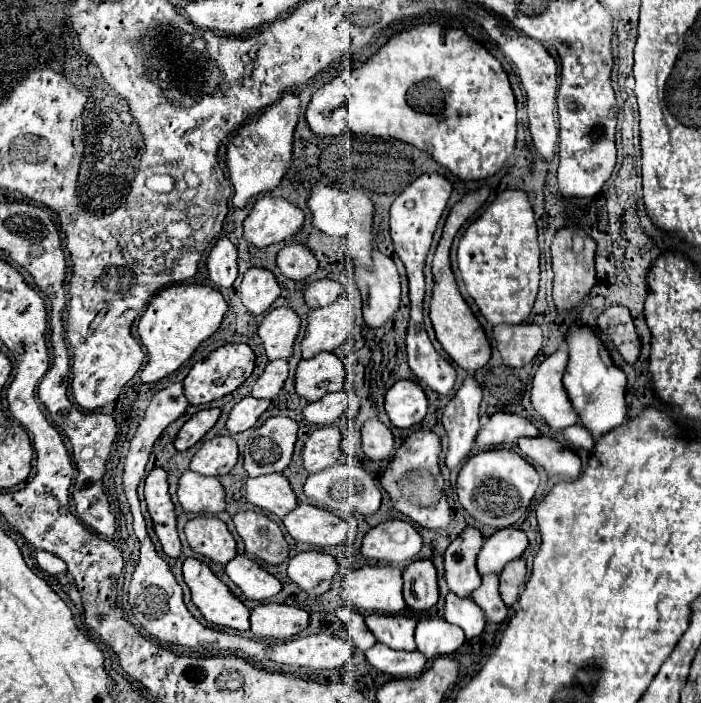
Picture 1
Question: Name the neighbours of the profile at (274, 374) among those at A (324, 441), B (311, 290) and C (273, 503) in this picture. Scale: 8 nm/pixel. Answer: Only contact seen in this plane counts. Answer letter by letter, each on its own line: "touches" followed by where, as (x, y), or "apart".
A: apart
B: apart
C: apart

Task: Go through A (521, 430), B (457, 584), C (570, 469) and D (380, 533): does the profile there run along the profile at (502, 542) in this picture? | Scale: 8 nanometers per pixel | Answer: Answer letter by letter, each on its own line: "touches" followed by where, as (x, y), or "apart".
A: apart
B: touches (476, 559)
C: apart
D: apart

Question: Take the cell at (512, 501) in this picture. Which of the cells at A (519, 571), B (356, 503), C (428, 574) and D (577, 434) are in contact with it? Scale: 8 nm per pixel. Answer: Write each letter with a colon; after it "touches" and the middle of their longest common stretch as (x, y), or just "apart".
A: apart
B: apart
C: apart
D: apart

